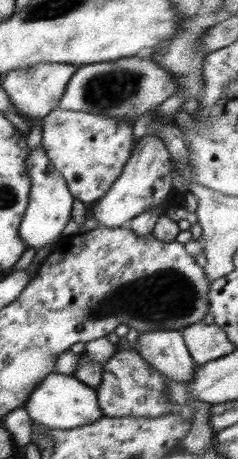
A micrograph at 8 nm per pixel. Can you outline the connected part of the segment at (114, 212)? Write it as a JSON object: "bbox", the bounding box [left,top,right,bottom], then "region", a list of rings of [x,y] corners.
{"bbox":[89,135,171,229],"region":[[[157,135],[141,136],[127,164],[122,168],[119,177],[109,186],[102,199],[93,203],[89,216],[97,221],[97,225],[108,229],[124,228],[137,215],[145,214],[154,208],[165,207],[171,195],[171,155],[165,143]]]}

